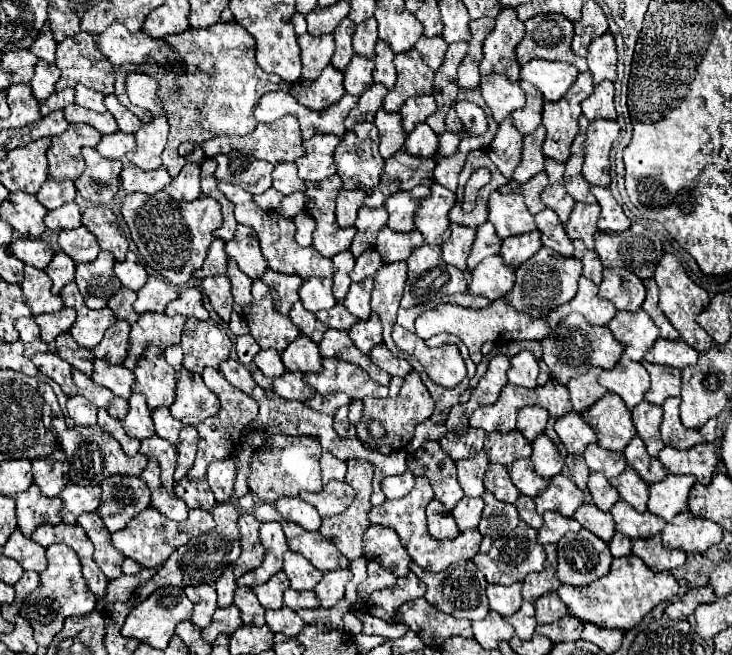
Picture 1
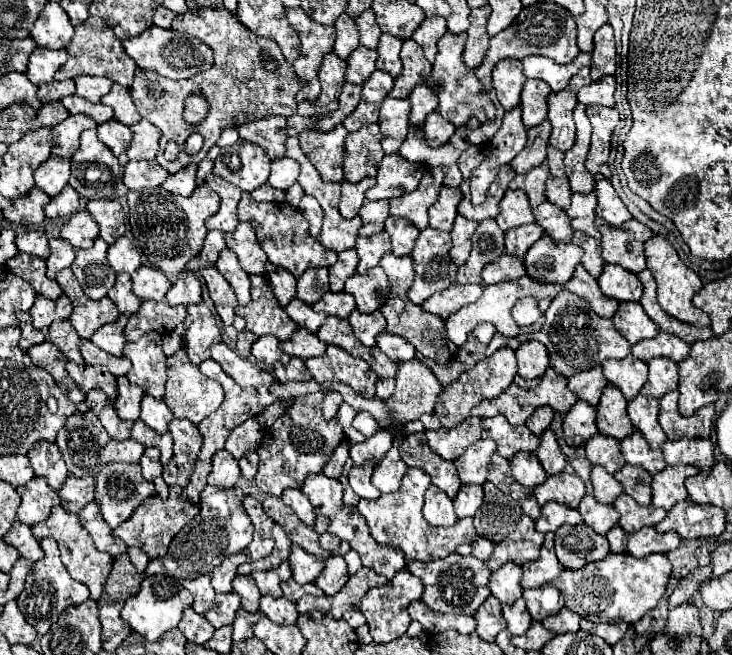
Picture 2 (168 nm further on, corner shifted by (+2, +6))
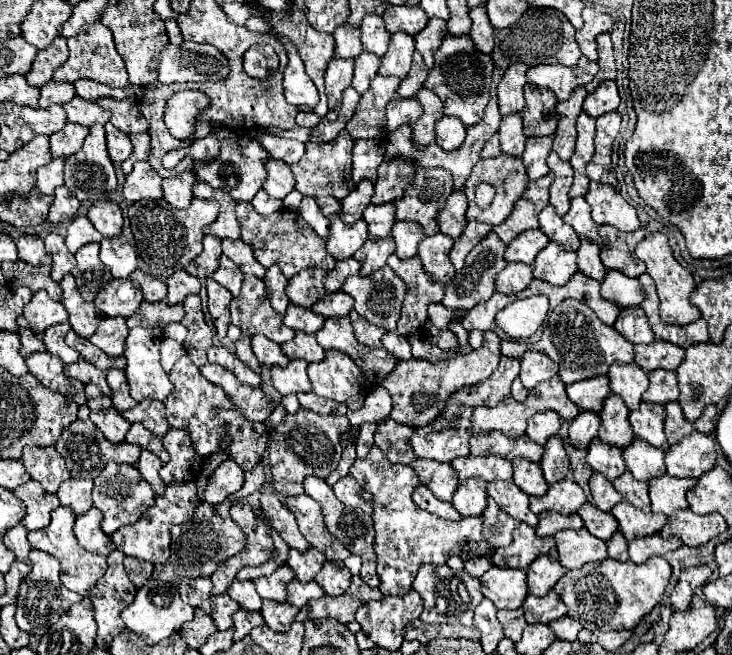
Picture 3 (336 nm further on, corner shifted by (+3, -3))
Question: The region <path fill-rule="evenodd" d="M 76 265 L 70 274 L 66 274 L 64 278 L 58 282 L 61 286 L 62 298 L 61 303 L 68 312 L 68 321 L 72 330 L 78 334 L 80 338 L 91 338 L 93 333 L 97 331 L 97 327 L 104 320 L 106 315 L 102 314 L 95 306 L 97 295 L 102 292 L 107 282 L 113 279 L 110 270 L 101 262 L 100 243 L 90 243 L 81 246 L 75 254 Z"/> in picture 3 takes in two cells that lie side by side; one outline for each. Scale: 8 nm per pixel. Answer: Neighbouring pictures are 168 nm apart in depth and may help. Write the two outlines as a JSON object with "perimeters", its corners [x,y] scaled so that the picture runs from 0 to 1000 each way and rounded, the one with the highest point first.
{"perimeters":[[[[137,371],[116,373],[101,389],[104,405],[96,418],[108,438],[111,453],[117,461],[130,463],[143,434],[154,426],[150,412],[138,400]]],[[[90,418],[79,434],[85,444],[82,461],[92,472],[93,490],[98,504],[109,516],[124,516],[145,481],[139,479],[128,463],[117,461],[111,453],[108,438],[105,438],[98,418]]]]}

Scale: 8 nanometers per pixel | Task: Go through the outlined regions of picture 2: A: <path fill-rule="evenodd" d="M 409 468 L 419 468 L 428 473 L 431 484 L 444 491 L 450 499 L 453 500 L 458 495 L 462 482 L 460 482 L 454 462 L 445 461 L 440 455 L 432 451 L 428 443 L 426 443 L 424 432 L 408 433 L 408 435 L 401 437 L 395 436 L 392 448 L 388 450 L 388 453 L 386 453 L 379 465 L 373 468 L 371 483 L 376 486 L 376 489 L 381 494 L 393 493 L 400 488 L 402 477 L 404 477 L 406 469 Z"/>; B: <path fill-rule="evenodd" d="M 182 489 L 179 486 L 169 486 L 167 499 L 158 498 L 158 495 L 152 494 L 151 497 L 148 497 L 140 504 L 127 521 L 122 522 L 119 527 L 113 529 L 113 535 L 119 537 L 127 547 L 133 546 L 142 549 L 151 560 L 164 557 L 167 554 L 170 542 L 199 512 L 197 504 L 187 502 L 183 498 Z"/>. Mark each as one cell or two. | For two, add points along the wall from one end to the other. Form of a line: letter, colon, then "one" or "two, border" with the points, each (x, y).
A: two, border (400, 437), (397, 440), (398, 454), (409, 467)
B: one

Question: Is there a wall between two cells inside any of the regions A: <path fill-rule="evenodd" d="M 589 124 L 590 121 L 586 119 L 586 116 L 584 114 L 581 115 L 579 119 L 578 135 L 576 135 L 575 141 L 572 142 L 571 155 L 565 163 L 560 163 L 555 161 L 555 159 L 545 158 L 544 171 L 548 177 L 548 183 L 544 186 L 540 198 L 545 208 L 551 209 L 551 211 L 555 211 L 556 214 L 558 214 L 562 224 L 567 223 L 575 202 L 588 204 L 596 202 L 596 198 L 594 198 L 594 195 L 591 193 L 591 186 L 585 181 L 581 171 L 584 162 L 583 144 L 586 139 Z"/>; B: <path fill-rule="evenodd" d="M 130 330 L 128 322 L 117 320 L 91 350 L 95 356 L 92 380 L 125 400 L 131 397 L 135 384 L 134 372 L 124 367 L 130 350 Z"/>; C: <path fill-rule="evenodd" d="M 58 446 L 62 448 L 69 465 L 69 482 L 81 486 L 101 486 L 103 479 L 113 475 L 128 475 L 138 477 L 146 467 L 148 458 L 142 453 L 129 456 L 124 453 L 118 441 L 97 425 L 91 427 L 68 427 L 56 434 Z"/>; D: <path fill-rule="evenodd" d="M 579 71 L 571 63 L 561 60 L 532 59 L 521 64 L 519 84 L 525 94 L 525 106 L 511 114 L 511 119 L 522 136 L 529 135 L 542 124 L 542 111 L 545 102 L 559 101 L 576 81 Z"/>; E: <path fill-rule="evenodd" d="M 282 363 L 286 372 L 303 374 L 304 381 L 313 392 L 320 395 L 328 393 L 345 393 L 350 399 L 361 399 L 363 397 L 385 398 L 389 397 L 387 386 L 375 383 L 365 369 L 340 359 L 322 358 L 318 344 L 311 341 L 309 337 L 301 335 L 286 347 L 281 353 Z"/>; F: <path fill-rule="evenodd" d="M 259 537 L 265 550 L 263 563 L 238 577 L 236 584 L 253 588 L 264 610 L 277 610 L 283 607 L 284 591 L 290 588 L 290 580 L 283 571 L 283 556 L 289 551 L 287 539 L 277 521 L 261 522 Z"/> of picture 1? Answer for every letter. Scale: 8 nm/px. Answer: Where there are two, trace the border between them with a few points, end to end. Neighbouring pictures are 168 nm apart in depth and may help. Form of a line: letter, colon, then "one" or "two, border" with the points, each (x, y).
A: two, border (565, 163), (563, 171), (564, 188), (575, 201)
B: two, border (95, 358), (103, 358), (115, 365), (123, 364)
C: one
D: two, border (520, 80), (523, 79), (533, 84), (545, 101)
E: two, border (323, 358), (321, 360), (322, 367), (317, 373), (306, 373), (303, 375)
F: two, border (282, 570), (272, 574), (263, 583), (252, 587)

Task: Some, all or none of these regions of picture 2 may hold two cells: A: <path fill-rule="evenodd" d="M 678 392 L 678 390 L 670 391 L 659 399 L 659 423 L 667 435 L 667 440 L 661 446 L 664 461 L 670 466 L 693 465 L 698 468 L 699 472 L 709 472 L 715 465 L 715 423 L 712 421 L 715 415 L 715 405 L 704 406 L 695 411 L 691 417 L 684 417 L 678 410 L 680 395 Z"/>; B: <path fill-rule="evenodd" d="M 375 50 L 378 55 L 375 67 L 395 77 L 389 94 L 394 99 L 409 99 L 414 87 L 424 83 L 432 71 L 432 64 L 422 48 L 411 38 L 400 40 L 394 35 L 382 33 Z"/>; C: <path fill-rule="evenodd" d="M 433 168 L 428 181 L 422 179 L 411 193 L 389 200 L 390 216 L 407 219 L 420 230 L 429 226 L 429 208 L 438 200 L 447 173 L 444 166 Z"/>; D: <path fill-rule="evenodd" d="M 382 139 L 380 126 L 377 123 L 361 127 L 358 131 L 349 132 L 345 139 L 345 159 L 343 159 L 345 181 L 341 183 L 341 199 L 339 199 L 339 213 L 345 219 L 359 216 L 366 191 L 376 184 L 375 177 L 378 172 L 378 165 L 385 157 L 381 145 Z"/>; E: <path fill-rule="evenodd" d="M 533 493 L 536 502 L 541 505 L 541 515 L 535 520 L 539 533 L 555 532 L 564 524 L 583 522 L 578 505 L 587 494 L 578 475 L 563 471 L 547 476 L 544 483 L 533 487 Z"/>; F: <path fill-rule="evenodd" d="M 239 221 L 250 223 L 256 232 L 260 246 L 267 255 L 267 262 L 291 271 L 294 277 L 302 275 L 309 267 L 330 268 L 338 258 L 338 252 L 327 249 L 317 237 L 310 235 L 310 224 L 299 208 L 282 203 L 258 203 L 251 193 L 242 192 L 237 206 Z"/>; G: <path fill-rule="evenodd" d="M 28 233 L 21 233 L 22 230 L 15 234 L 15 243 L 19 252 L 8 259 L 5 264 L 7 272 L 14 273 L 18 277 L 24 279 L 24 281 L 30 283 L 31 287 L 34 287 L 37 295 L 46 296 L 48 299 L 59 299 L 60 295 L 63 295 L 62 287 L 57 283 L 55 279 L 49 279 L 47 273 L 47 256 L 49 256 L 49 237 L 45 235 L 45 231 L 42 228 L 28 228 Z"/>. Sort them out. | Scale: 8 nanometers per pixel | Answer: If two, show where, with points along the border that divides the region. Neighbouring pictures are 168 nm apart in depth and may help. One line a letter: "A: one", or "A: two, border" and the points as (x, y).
A: two, border (713, 437), (686, 436), (667, 440)
B: two, border (404, 40), (398, 53), (402, 69), (395, 78)
C: one
D: two, border (374, 178), (372, 176), (365, 176), (357, 182), (345, 180)
E: two, border (541, 506), (549, 500), (556, 500), (577, 508)
F: one
G: two, border (19, 252), (29, 252), (45, 260)

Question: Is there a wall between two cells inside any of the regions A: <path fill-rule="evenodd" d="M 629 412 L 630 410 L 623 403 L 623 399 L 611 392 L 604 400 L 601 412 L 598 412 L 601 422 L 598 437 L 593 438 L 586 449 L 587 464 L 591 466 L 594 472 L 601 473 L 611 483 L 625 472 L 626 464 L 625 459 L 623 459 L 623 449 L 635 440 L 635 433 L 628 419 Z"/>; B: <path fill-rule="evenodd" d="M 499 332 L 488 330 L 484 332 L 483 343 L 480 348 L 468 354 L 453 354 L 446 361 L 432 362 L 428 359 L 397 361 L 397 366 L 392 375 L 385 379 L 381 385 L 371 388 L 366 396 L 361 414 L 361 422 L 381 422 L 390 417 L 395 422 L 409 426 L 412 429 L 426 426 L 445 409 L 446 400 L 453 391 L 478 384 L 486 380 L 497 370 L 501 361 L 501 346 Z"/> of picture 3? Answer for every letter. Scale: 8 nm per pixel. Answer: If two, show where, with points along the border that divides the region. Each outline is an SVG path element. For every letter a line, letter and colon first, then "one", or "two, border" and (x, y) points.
A: two, border (597, 437), (605, 443), (622, 449)
B: two, border (379, 385), (390, 396), (390, 416)

